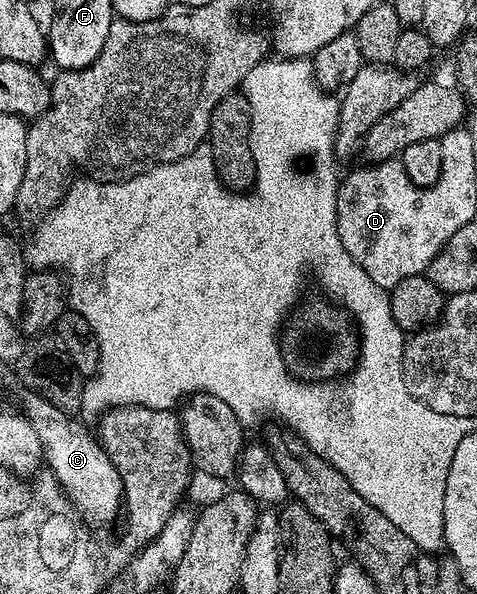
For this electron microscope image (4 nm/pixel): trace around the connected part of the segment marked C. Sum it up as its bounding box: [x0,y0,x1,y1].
[20,391,123,526]

